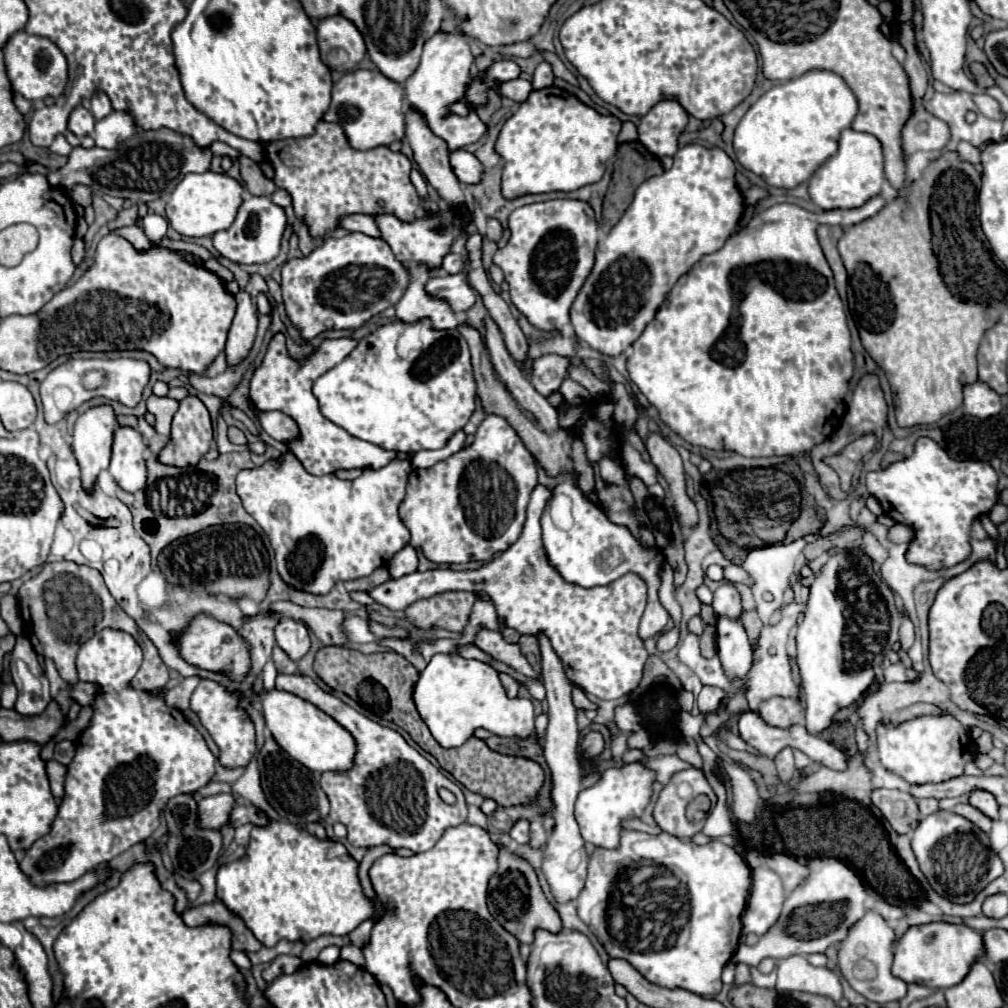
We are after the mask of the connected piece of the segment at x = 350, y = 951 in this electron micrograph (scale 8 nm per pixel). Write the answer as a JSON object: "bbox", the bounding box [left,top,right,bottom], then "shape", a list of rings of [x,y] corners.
{"bbox":[340,945,364,967],"shape":[[[346,945],[346,947],[342,947],[340,957],[342,957],[342,959],[346,959],[346,961],[352,961],[352,963],[354,963],[354,965],[358,965],[358,967],[364,967],[362,951],[360,951],[358,947],[354,947],[354,945]]]}

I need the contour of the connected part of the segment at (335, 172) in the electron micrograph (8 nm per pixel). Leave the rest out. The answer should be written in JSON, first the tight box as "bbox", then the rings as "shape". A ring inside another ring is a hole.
{"bbox":[266,121,420,237],"shape":[[[320,121],[314,135],[306,139],[272,141],[266,155],[276,171],[274,183],[292,195],[294,213],[308,223],[314,237],[326,235],[350,213],[394,213],[402,221],[412,221],[420,211],[420,197],[410,183],[412,163],[408,157],[388,147],[358,151],[348,145],[342,127],[336,123]]]}

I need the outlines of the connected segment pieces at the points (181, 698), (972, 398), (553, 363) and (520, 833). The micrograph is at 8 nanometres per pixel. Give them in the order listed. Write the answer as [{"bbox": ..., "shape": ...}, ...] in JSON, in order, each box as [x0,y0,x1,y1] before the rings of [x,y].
[{"bbox":[164,677,200,711],"shape":[[[186,677],[182,679],[176,687],[172,689],[164,689],[164,699],[166,699],[166,705],[168,707],[174,707],[174,709],[180,709],[180,711],[186,711],[188,709],[188,703],[190,703],[190,695],[194,691],[194,687],[200,683],[200,677]]]},{"bbox":[964,381,1002,419],"shape":[[[976,381],[976,383],[964,387],[964,409],[972,417],[988,419],[988,417],[994,417],[1002,411],[1002,399],[986,383]]]},{"bbox":[530,355,568,397],"shape":[[[542,355],[532,361],[530,383],[534,389],[548,397],[552,391],[560,389],[560,383],[568,377],[568,359],[560,355]]]},{"bbox":[510,819,530,843],"shape":[[[526,819],[516,821],[514,827],[510,829],[510,837],[518,843],[528,843],[528,825],[530,825],[530,821],[526,821]]]}]

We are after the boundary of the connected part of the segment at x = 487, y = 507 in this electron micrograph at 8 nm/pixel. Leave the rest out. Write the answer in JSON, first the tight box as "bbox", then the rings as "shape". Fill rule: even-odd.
{"bbox":[400,415,538,563],"shape":[[[486,415],[480,423],[474,443],[430,469],[414,469],[408,479],[406,499],[400,505],[400,517],[410,529],[410,545],[422,549],[424,557],[434,563],[468,563],[490,561],[494,555],[506,551],[518,537],[526,519],[526,505],[530,493],[538,485],[538,469],[530,451],[524,447],[516,431],[498,415]]]}

